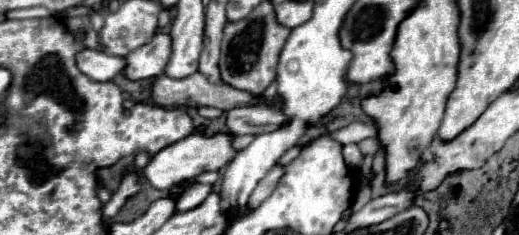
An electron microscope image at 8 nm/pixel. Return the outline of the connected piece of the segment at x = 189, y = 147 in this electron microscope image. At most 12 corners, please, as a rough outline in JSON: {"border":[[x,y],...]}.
{"border":[[190,134],[166,146],[142,174],[154,188],[224,168],[234,134]]}

